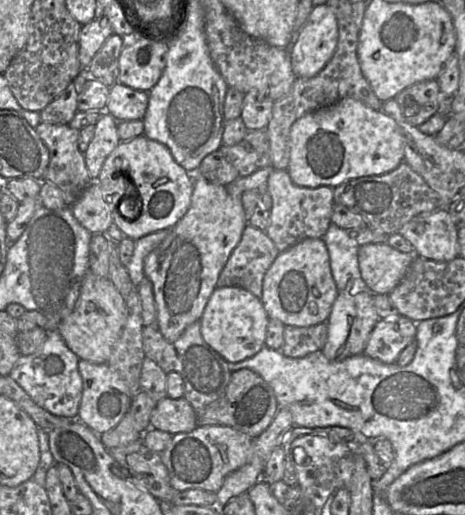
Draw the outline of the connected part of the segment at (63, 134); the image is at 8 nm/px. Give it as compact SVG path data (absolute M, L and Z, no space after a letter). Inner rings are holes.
M41 122L35 130L45 143L50 155L43 179L56 184L64 193L67 206L72 206L83 190L93 182L86 166L84 153L79 149L80 130L70 127L68 124L47 124L44 122Z

